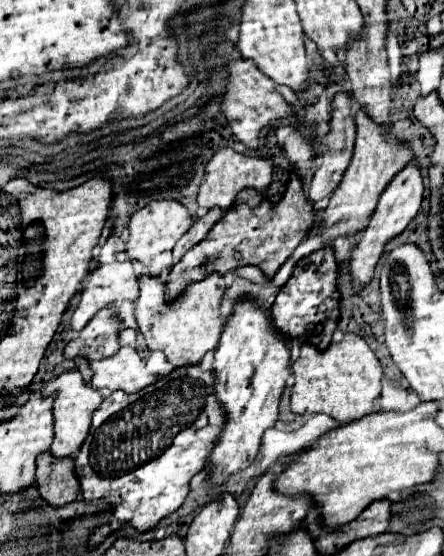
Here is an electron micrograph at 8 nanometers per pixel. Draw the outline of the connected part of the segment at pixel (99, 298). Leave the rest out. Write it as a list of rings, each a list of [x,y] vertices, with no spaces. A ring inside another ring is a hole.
[[[130,261],[114,263],[114,275],[108,275],[108,269],[94,271],[92,277],[84,283],[82,299],[72,313],[72,329],[82,331],[88,321],[104,307],[112,307],[112,315],[120,315],[122,301],[138,299],[138,279],[134,275],[134,267]],[[114,277],[114,281],[112,281]]]

